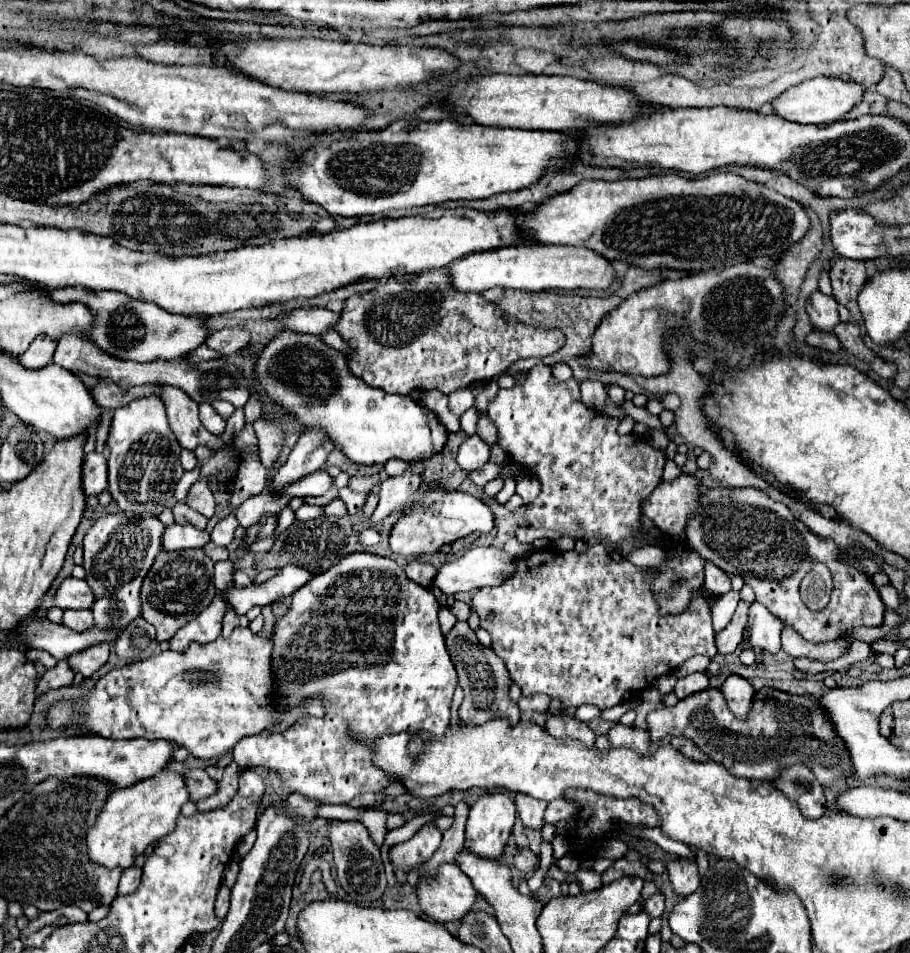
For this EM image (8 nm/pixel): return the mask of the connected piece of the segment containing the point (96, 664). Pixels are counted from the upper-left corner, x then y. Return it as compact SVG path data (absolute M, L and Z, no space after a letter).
M94 644L94 648L86 648L86 652L76 652L74 656L70 656L68 662L74 672L80 672L84 678L88 678L106 664L108 654L110 644Z

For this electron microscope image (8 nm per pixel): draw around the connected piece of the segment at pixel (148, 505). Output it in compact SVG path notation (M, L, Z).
M158 396L134 400L114 412L112 424L110 424L110 434L108 434L108 448L110 448L110 458L108 458L108 492L122 512L134 512L136 516L158 516L162 510L174 506L174 488L178 480L184 474L184 468L180 464L180 444L176 436L172 434L164 404Z

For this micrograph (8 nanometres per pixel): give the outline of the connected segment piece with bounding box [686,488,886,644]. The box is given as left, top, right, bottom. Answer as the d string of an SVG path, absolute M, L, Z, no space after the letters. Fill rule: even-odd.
M718 488L708 490L702 496L700 512L690 520L686 528L686 540L694 552L698 552L706 562L716 564L722 568L728 576L740 576L744 582L754 590L756 602L764 604L776 618L782 620L782 624L794 628L804 640L810 642L830 642L842 638L842 634L850 628L874 628L882 626L884 620L884 602L872 582L870 576L860 572L858 568L844 564L838 560L838 546L834 540L826 540L814 532L810 532L800 520L794 518L794 514L780 502L774 502L764 492L758 492L754 488ZM814 562L824 562L834 578L832 598L824 610L810 610L806 604L802 604L798 588L804 578L804 574L812 568Z

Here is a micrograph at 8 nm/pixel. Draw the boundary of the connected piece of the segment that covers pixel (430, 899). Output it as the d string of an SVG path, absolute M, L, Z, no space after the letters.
M442 864L438 870L438 878L422 882L418 888L418 902L422 910L440 924L460 922L462 916L466 916L474 908L476 898L478 898L476 888L470 884L470 878L464 872L460 872L458 864Z

